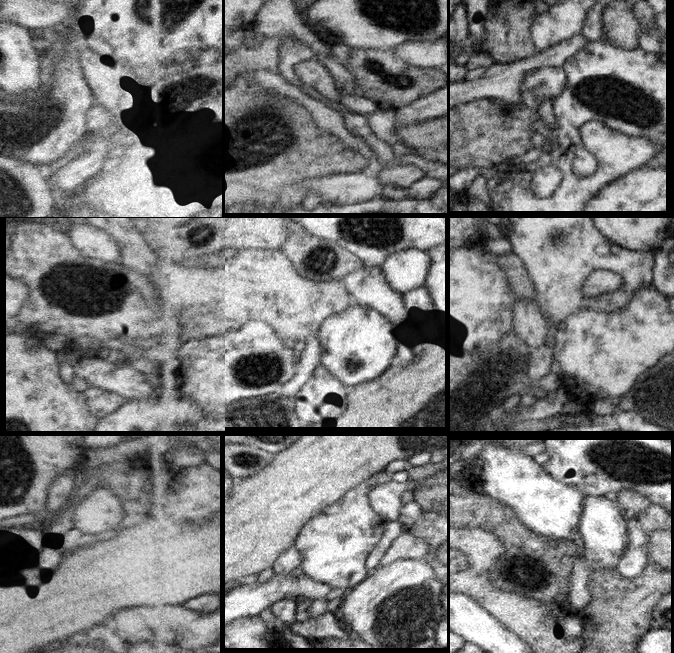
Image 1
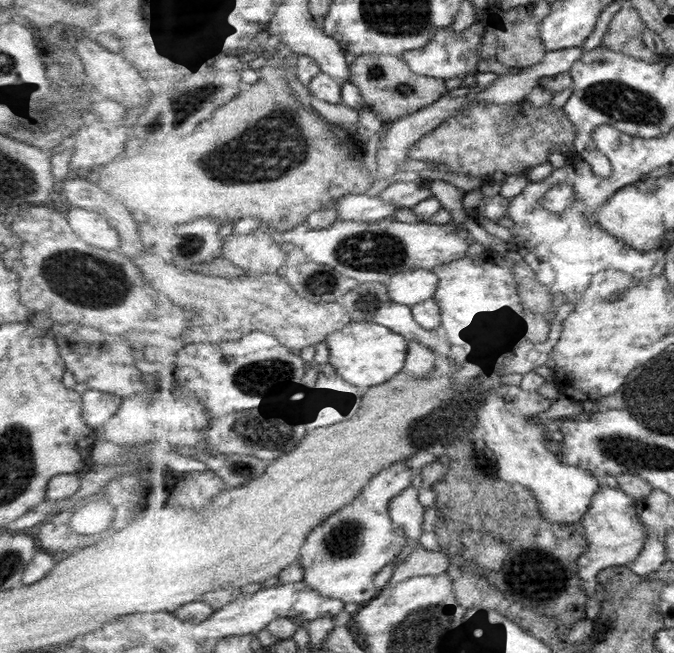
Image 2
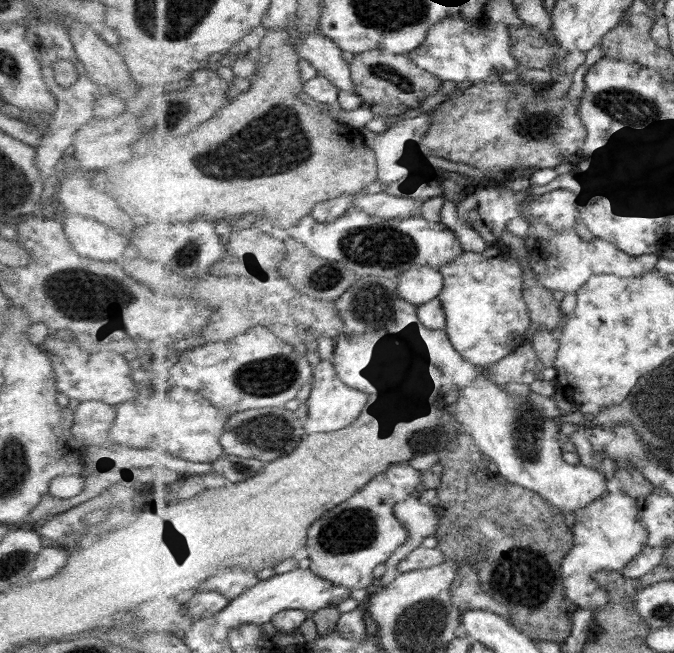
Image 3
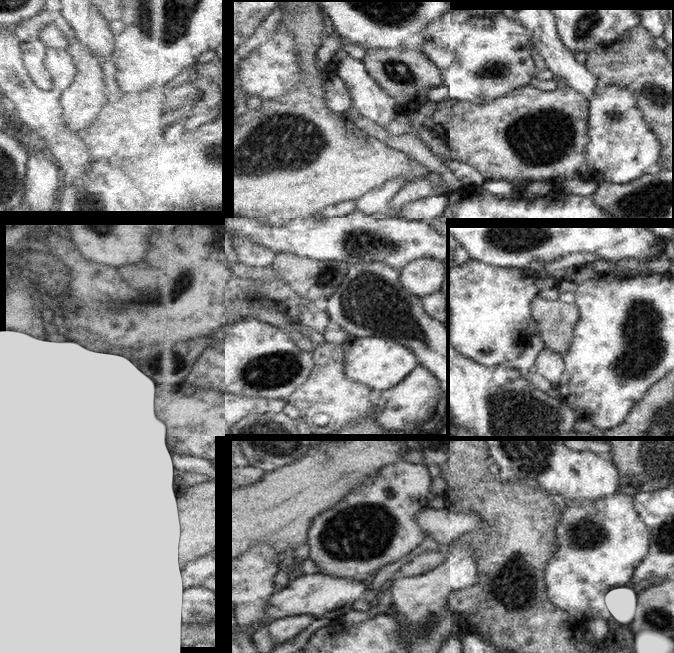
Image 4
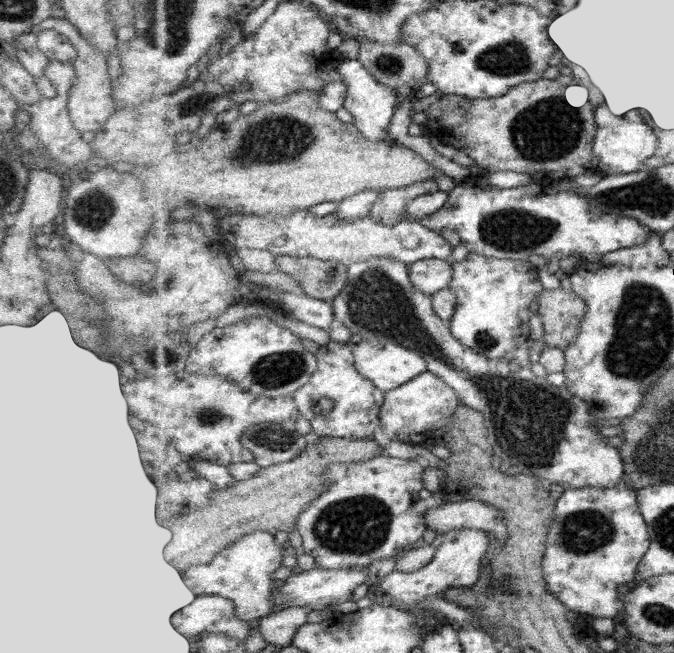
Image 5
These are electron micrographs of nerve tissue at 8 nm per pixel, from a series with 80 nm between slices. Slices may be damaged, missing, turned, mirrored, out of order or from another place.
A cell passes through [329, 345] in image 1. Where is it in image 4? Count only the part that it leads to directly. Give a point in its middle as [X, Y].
[381, 364]

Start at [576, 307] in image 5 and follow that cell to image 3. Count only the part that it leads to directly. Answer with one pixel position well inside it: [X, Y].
[546, 310]

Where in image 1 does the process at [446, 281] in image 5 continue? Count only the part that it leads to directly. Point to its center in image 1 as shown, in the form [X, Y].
[407, 270]

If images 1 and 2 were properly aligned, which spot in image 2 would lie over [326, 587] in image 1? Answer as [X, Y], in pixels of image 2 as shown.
[331, 604]

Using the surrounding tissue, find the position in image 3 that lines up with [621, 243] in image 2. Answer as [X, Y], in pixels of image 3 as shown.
[616, 247]

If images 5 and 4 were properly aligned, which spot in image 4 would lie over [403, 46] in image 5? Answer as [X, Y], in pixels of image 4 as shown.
[412, 48]

